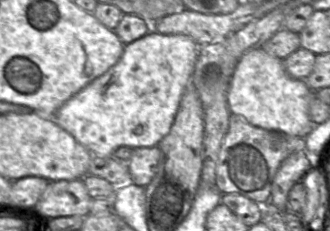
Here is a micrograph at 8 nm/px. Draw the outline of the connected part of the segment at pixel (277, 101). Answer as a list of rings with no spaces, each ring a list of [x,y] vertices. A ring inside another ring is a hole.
[[[263,48],[246,52],[238,61],[228,93],[228,105],[231,114],[243,117],[249,124],[290,136],[305,138],[314,124],[309,118],[309,102],[312,91],[305,79],[291,77],[285,70],[283,60],[267,53]]]

